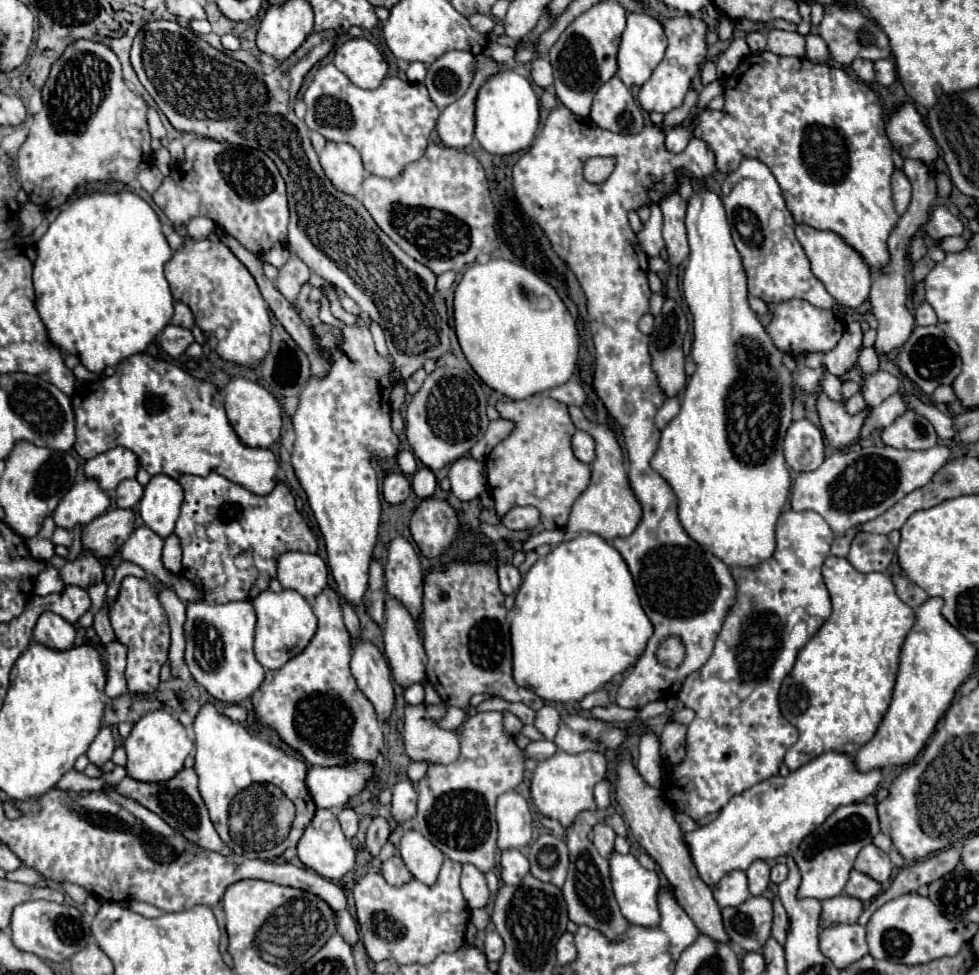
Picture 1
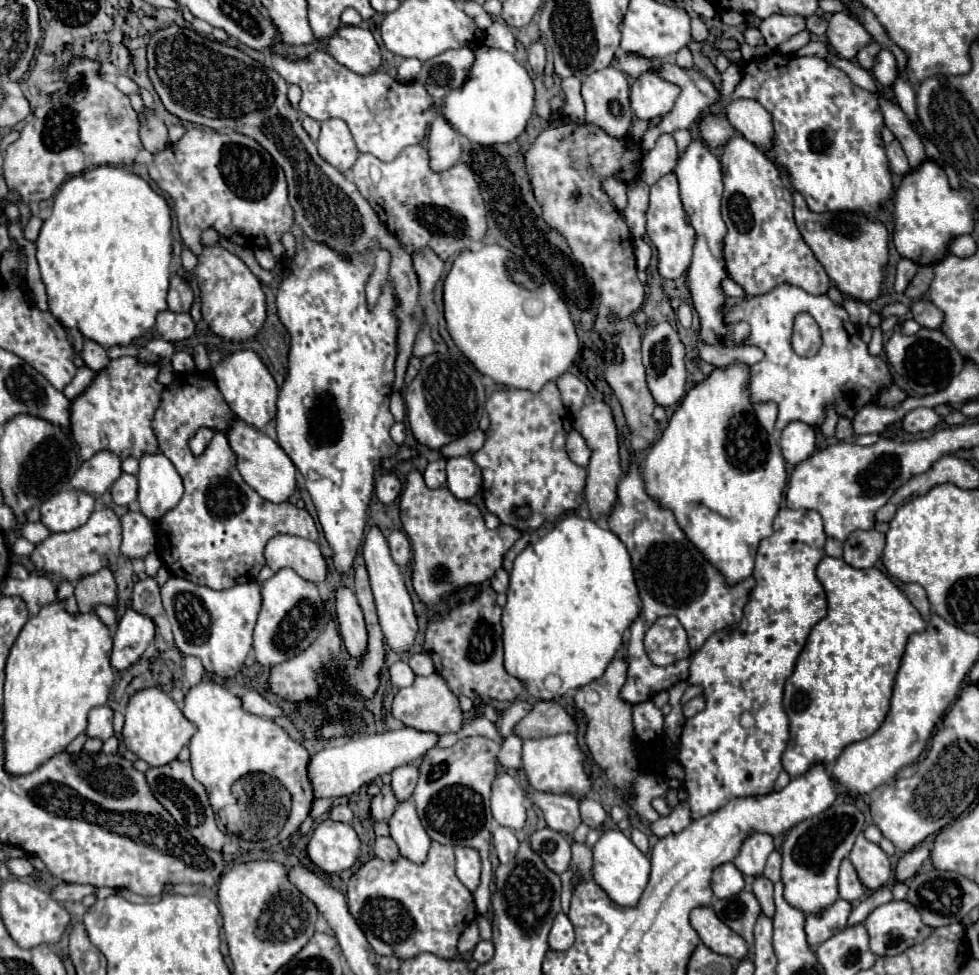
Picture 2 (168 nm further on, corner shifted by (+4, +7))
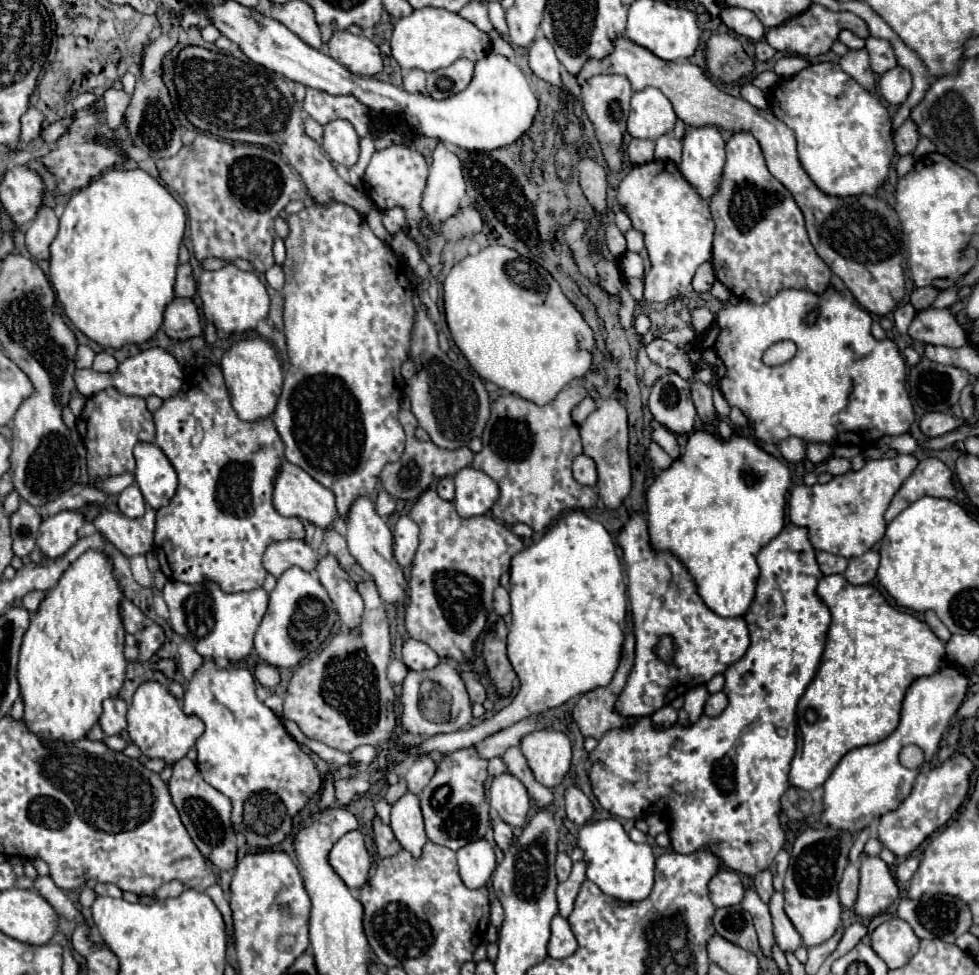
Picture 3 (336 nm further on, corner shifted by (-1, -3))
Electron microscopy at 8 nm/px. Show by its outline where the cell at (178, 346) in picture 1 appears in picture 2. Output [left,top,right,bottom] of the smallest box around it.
[156,310,196,342]

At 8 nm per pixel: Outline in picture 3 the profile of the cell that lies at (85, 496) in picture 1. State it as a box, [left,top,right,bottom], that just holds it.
[37,510,85,558]

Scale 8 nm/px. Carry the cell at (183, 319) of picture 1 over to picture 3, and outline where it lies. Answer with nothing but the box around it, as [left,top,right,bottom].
[175,264,197,298]

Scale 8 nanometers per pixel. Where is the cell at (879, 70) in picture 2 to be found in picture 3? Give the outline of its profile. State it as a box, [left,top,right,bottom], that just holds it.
[879,66,911,106]

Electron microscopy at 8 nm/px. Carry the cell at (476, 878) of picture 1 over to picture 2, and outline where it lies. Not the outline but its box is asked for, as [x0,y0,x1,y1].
[456,846,482,892]

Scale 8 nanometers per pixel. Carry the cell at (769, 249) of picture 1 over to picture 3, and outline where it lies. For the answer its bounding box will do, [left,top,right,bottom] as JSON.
[711,132,831,304]

